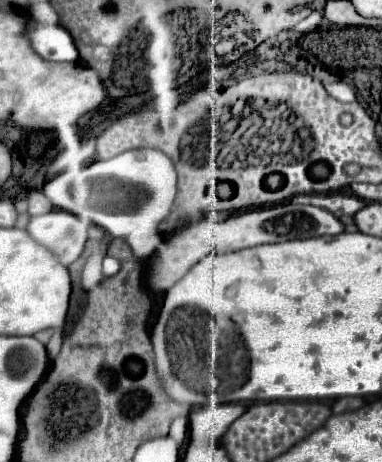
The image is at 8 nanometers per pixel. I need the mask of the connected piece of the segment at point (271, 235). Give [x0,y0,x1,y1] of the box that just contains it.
[146,206,344,292]

